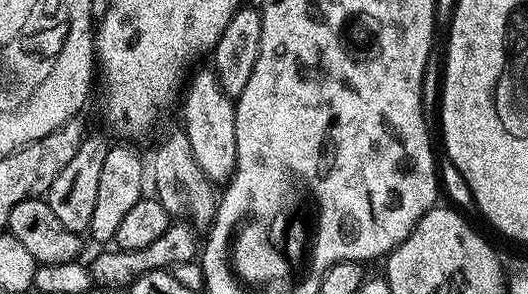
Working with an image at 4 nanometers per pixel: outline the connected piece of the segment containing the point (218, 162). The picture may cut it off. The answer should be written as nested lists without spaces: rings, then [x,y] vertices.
[[[213,68],[202,69],[194,78],[187,80],[180,97],[182,105],[181,128],[186,130],[188,143],[192,143],[192,155],[200,163],[200,171],[215,183],[229,182],[236,167],[236,119],[235,102],[229,97],[218,82]]]

